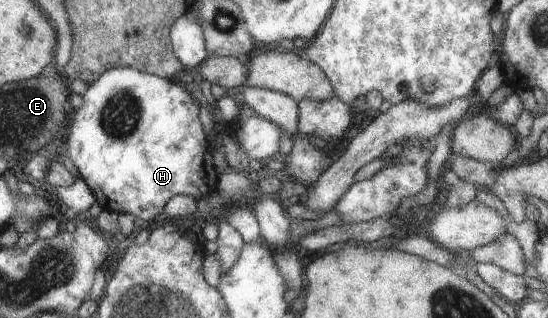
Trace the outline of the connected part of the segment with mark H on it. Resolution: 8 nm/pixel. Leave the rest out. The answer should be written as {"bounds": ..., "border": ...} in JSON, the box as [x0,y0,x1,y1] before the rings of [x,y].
{"bounds":[67,68,217,225],"border":[[[112,68],[109,72],[105,72],[103,76],[99,76],[99,80],[95,80],[88,86],[83,94],[83,106],[79,110],[75,110],[73,124],[69,134],[67,134],[67,157],[73,161],[80,174],[80,178],[89,186],[93,196],[106,213],[127,213],[144,220],[145,225],[155,216],[159,216],[163,212],[167,202],[176,195],[191,196],[195,201],[201,200],[203,196],[209,196],[215,188],[215,178],[217,174],[213,172],[213,162],[211,162],[211,150],[209,150],[209,142],[207,136],[203,132],[201,120],[199,120],[199,108],[195,104],[195,100],[191,98],[185,87],[179,84],[169,82],[165,77],[159,77],[156,74],[146,73],[144,70],[133,68]]]}

